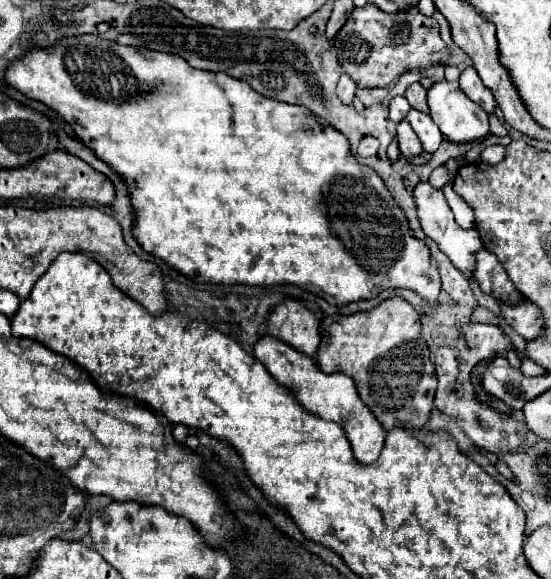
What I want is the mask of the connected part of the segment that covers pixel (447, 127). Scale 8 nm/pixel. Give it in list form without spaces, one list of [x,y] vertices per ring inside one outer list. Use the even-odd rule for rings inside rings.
[[[450,80],[434,82],[428,88],[428,108],[430,108],[432,120],[438,124],[440,132],[450,142],[464,144],[464,142],[472,142],[472,140],[484,138],[488,134],[488,114],[462,92],[458,82],[450,82]]]

